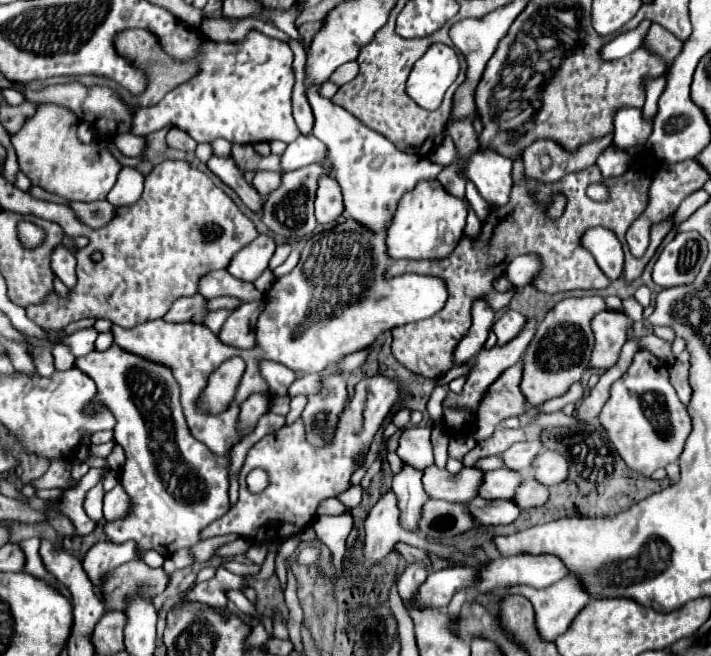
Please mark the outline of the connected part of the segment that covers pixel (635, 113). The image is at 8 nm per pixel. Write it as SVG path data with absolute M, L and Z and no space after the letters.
M622 106L614 112L614 140L620 146L644 144L648 140L650 122L642 120L640 108Z

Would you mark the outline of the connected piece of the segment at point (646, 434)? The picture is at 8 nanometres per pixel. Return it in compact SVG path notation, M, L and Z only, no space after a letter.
M638 350L630 368L612 384L610 398L600 412L600 424L606 428L608 438L622 460L644 476L650 476L656 468L676 462L684 450L688 430L692 430L686 406L680 404L668 380L668 368L646 350Z

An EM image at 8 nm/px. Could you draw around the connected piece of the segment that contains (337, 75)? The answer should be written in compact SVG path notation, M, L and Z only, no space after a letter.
M346 62L332 72L330 82L334 82L336 86L342 86L342 84L352 82L356 76L358 76L358 62Z

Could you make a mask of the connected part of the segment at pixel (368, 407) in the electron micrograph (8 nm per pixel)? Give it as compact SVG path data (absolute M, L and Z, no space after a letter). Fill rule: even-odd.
M376 374L372 378L364 378L354 388L354 398L348 402L346 410L340 416L340 424L336 428L334 440L324 448L312 448L306 442L302 420L292 426L280 428L274 434L266 434L260 442L256 442L244 460L240 470L240 498L238 504L220 520L212 522L202 532L202 540L224 534L240 534L246 540L256 542L282 542L288 536L298 534L302 528L316 520L316 508L322 500L332 498L348 488L350 476L354 472L354 456L366 452L372 436L378 432L382 420L390 412L392 404L398 400L400 384L384 374ZM262 468L270 476L270 484L264 492L252 494L246 488L246 476L250 470Z

